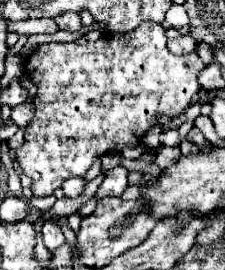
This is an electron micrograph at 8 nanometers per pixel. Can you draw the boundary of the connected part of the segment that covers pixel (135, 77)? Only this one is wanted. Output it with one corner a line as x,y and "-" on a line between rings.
140,24
140,28
112,36
106,34
90,46
42,44
26,58
26,76
38,86
34,98
34,120
26,128
24,144
16,156
26,176
32,178
34,196
50,196
70,176
84,176
92,162
108,152
120,152
128,144
138,144
154,126
158,116
180,116
198,94
198,74
204,62
196,52
174,56
166,48
164,28
160,24

